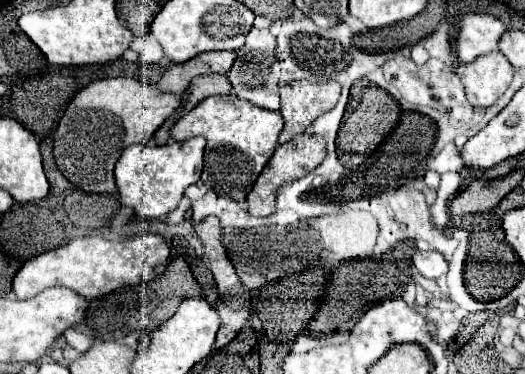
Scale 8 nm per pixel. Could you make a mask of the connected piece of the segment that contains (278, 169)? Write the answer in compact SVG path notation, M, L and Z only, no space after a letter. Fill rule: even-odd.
M300 134L294 140L290 140L288 144L280 144L274 152L274 156L268 160L268 166L264 166L260 178L254 182L252 190L248 192L246 204L248 204L248 212L252 216L270 216L274 212L274 204L276 204L276 190L280 188L280 184L284 184L284 180L296 180L306 176L310 170L314 170L316 166L322 164L326 156L326 144L320 136L308 136L308 134Z

